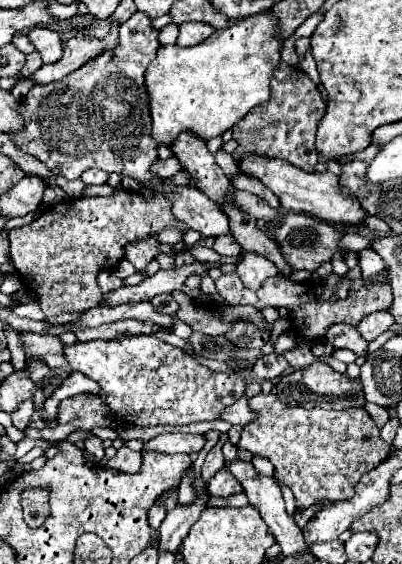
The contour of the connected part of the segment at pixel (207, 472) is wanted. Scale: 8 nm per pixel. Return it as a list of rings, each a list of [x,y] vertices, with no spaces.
[[[221,433],[217,445],[207,453],[207,459],[205,459],[203,469],[201,469],[201,477],[203,477],[205,483],[207,483],[207,481],[209,481],[209,479],[219,471],[219,469],[223,469],[225,457],[223,457],[223,453],[221,453],[221,447],[223,447],[225,441],[229,441],[229,435],[227,435],[227,433]]]

